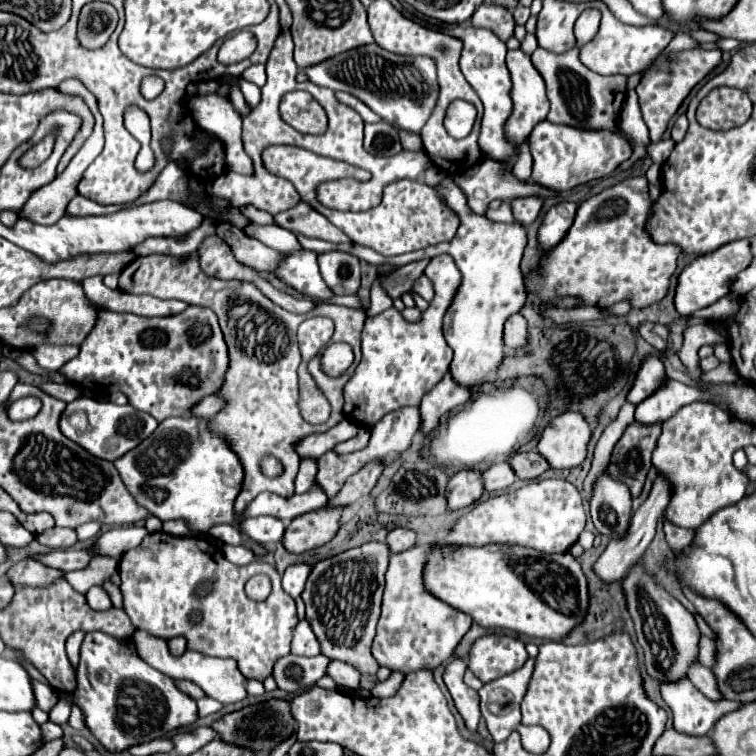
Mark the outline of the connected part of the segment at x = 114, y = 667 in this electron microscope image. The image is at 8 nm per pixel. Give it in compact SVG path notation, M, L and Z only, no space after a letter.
M87 632L81 646L75 704L85 714L87 728L111 752L127 750L133 744L161 738L163 734L189 726L197 720L197 704L183 694L169 676L143 662L133 644L123 644L103 632Z

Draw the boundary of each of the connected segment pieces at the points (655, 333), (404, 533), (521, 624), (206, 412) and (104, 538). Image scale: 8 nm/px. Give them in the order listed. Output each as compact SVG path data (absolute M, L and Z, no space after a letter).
M645 322L645 324L639 326L639 334L641 334L657 352L667 352L667 350L669 350L669 344L667 344L669 330L667 330L667 326Z
M395 528L387 534L387 544L391 552L403 552L417 544L417 534L409 528Z
M487 544L479 548L459 548L457 552L429 556L425 566L425 588L443 602L469 614L483 628L503 628L523 636L561 642L573 628L577 628L589 612L589 586L581 564L569 552L545 554L521 546Z
M205 396L205 400L201 400L201 404L197 404L197 408L193 408L193 412L187 412L187 414L207 420L215 412L219 412L223 406L225 406L225 400L221 400L219 396Z
M127 526L127 528L113 528L105 534L99 536L99 540L93 544L99 554L103 556L111 556L111 558L121 558L121 554L129 548L137 548L143 538L149 532L145 528L137 528L137 526Z

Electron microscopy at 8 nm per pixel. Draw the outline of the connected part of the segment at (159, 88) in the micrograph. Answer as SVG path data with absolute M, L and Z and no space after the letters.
M147 76L141 82L141 94L147 100L156 98L164 89L164 81L155 76Z

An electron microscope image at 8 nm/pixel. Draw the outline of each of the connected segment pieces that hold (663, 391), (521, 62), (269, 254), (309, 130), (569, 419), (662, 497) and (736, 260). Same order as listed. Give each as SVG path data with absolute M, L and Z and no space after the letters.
M669 378L669 384L665 388L657 388L649 400L643 400L637 410L635 410L635 420L643 424L653 424L653 422L665 422L671 418L681 406L691 404L691 402L709 402L711 396L705 392L699 392L695 386L687 386L683 382L677 382Z
M521 48L517 50L509 50L507 52L507 68L511 72L511 82L513 82L513 90L511 90L511 98L513 98L513 114L507 120L507 134L515 144L521 144L525 140L525 136L531 134L533 126L539 124L541 120L545 120L547 112L549 112L549 100L545 96L545 82L541 78L541 74L533 68L531 62L531 54L525 54Z
M217 222L215 224L217 236L221 236L233 250L235 258L247 266L253 266L255 270L265 270L265 272L275 272L281 256L277 250L261 244L259 240L249 238L245 232L241 232L241 228L237 230L233 224L223 224Z
M304 91L285 94L279 106L281 118L303 134L321 134L327 128L327 116L321 104Z
M563 412L555 416L537 442L537 452L545 456L551 468L575 468L585 460L591 426L579 412Z
M657 476L657 480L655 480L655 484L653 484L653 490L651 490L649 498L647 498L647 500L641 504L641 508L633 514L633 518L631 518L631 522L629 522L629 528L627 528L625 536L621 536L621 538L617 538L617 540L611 540L609 546L605 548L605 552L601 554L601 558L599 558L597 564L595 564L595 572L597 572L597 576L599 576L605 584L617 582L617 580L639 560L639 556L643 556L645 548L649 546L649 542L651 542L653 536L655 536L657 518L663 516L663 510L665 510L667 502L669 502L669 484L667 484L661 476Z
M735 240L731 244L723 244L717 252L707 252L705 256L697 256L691 260L679 274L677 278L677 288L675 288L675 310L681 316L691 316L693 312L717 302L719 298L729 294L729 288L735 280L735 276L749 266L751 262L751 250L749 250L749 240Z

